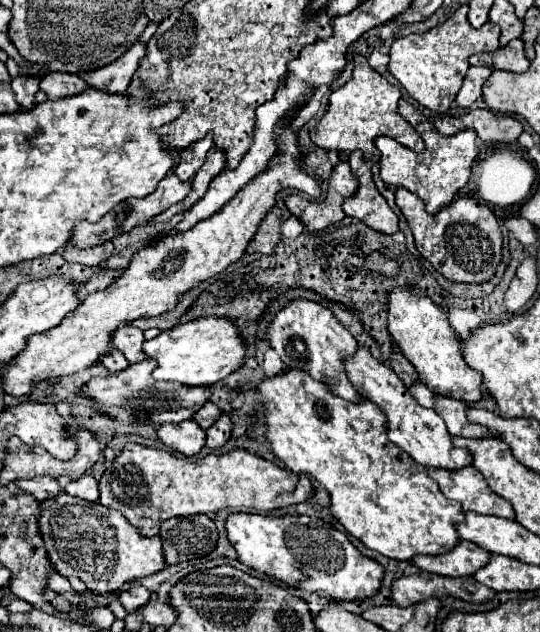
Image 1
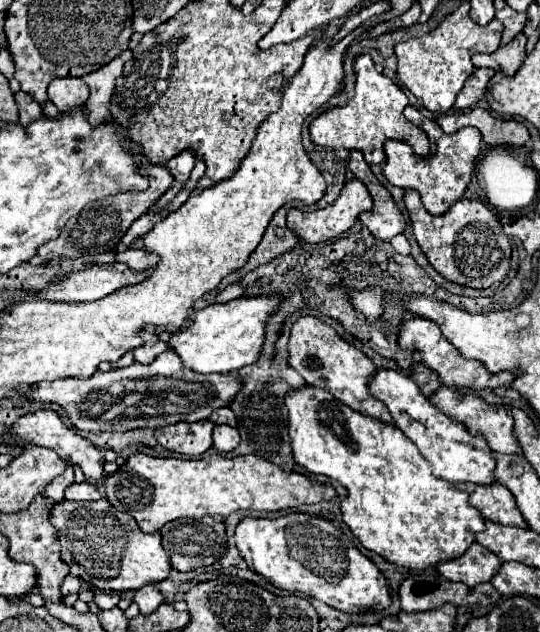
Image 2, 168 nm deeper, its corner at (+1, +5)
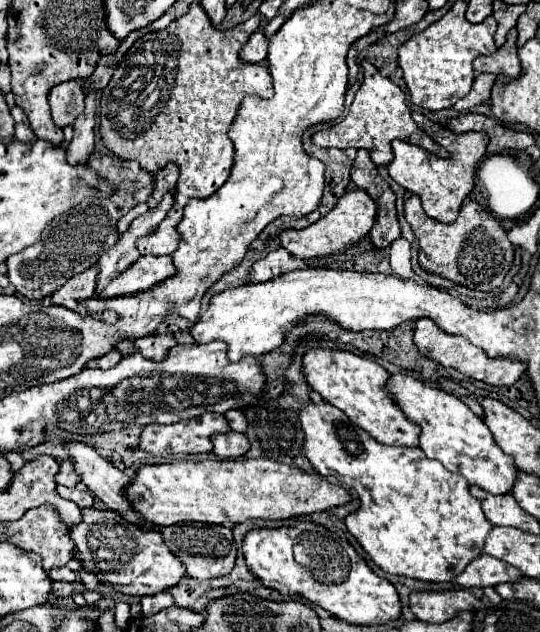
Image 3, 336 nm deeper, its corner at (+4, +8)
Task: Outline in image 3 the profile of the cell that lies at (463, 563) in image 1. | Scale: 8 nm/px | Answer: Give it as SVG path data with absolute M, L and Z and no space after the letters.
M480 554L454 578L454 584L462 588L472 588L472 586L486 588L486 586L496 586L500 582L518 582L520 576L522 574L514 566L494 556Z

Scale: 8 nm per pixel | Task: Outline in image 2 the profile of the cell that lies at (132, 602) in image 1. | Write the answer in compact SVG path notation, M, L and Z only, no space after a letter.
M145 585L145 589L141 589L141 593L135 593L133 599L143 615L149 615L153 611L157 611L157 607L161 603L165 603L165 595L155 587L155 585Z

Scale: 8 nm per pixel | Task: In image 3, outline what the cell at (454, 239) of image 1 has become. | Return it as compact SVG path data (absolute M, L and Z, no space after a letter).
M410 196L404 204L404 216L418 240L418 262L426 272L484 292L490 292L502 284L514 260L514 246L506 238L506 230L500 226L500 222L478 202L464 202L456 222L442 224L426 216L418 196Z

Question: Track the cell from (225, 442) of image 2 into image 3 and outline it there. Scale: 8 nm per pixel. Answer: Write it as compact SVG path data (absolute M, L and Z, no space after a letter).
M230 430L226 434L214 434L212 444L214 444L214 454L224 460L238 458L250 448L246 436L240 432L234 432L234 430Z

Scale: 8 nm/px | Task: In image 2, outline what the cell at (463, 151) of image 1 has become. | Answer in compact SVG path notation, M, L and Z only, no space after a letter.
M411 105L405 109L405 117L429 135L431 153L429 153L429 157L419 157L413 153L413 149L407 143L387 141L385 143L387 161L383 165L383 175L387 177L387 181L391 181L397 187L419 191L423 205L431 215L447 213L447 209L451 209L453 203L457 203L463 197L463 193L471 181L473 169L481 155L481 133L477 133L477 129L473 129L473 127L465 127L453 135L447 135L435 121L423 117Z

